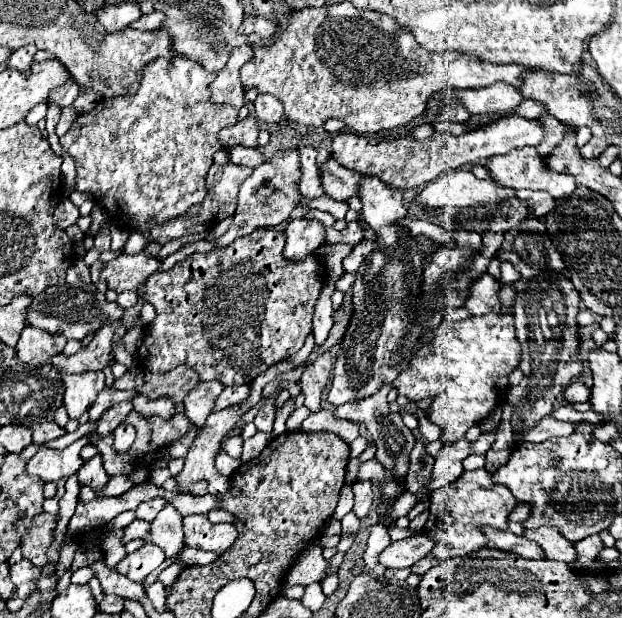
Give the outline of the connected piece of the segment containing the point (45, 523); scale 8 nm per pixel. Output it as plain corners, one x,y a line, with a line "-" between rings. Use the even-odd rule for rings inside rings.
41,512
41,514
37,514
37,520
33,520
29,530
21,538
23,556
27,556
35,566
47,566
49,564
47,548
53,542
57,520
59,520
59,514

